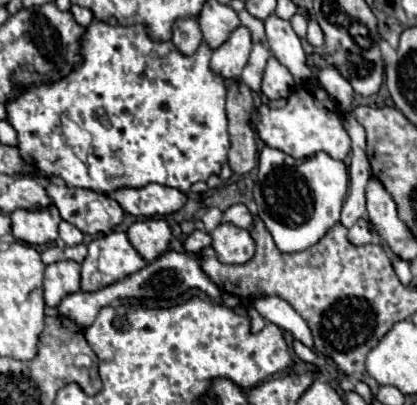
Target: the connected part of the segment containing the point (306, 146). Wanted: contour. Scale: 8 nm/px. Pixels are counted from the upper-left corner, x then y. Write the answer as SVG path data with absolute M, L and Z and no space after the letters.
M309 84L305 86L305 90L309 94L301 94L299 90L295 90L289 96L289 102L285 108L273 110L265 104L259 108L259 114L261 114L261 120L257 124L259 138L267 146L283 150L293 158L307 158L323 150L335 160L345 160L345 156L351 150L351 140L343 128L341 116L337 114L333 102L329 100L327 92L319 84Z

